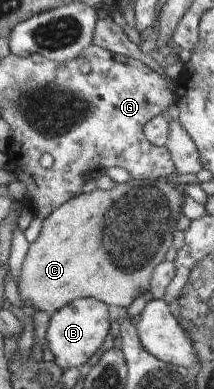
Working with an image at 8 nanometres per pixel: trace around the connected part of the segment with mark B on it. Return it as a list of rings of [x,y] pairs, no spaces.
[[[95,299],[74,300],[50,317],[46,344],[54,355],[53,362],[62,370],[82,367],[86,362],[94,361],[106,336],[115,330],[114,324],[109,322],[107,306]]]

